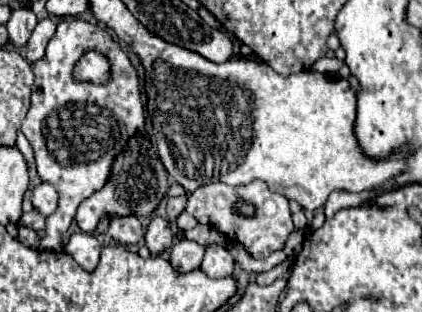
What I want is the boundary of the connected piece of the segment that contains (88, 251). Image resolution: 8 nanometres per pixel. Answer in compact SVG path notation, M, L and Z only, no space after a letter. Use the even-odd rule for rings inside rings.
M77 232L69 238L69 242L65 244L65 252L87 272L93 272L99 264L99 252L101 252L101 244L93 234L85 234L85 232Z

